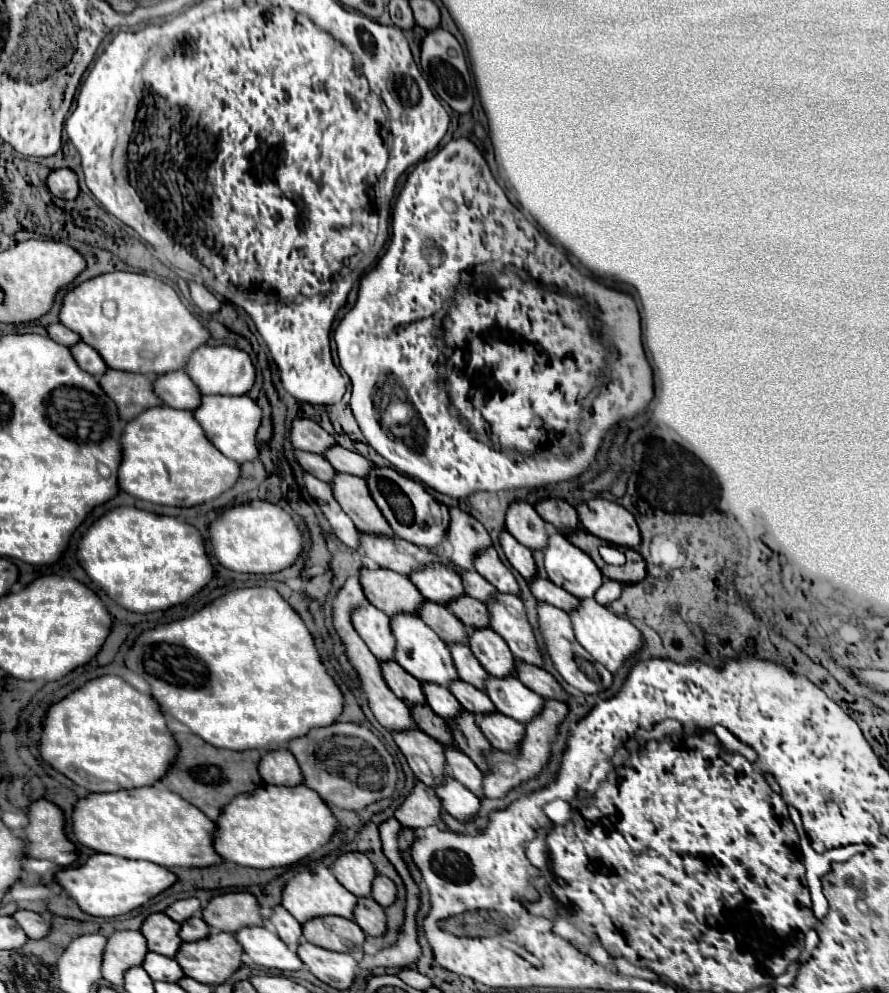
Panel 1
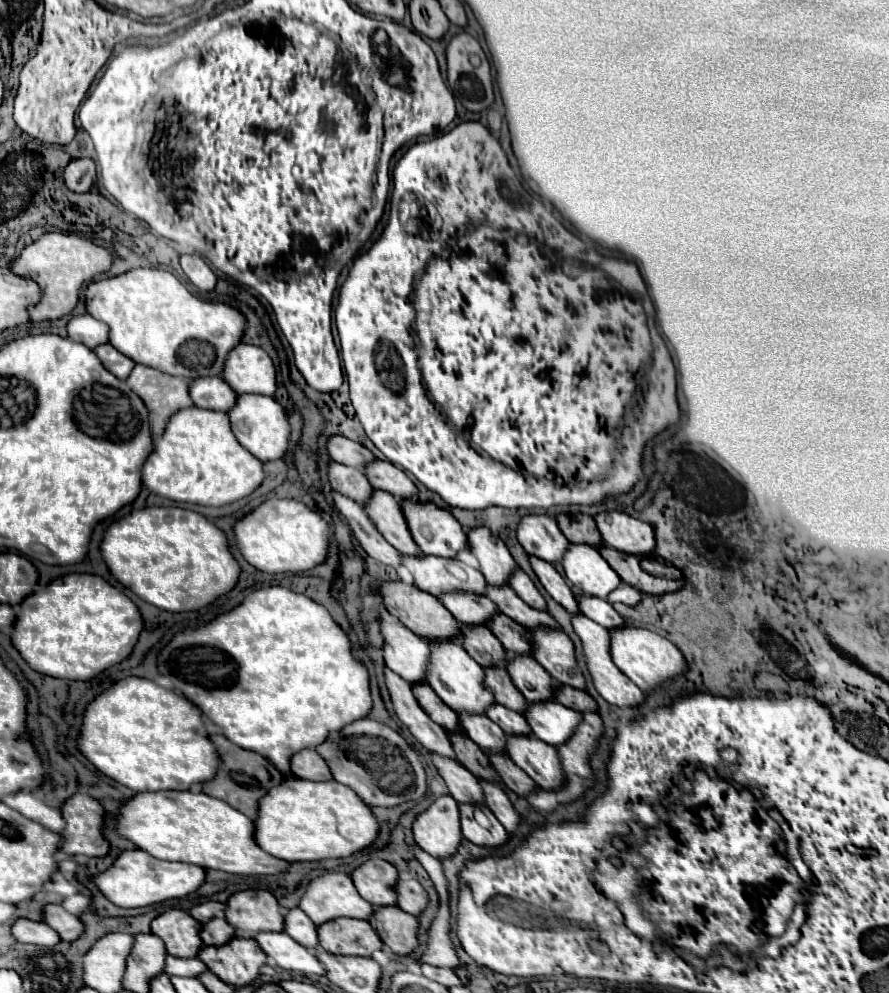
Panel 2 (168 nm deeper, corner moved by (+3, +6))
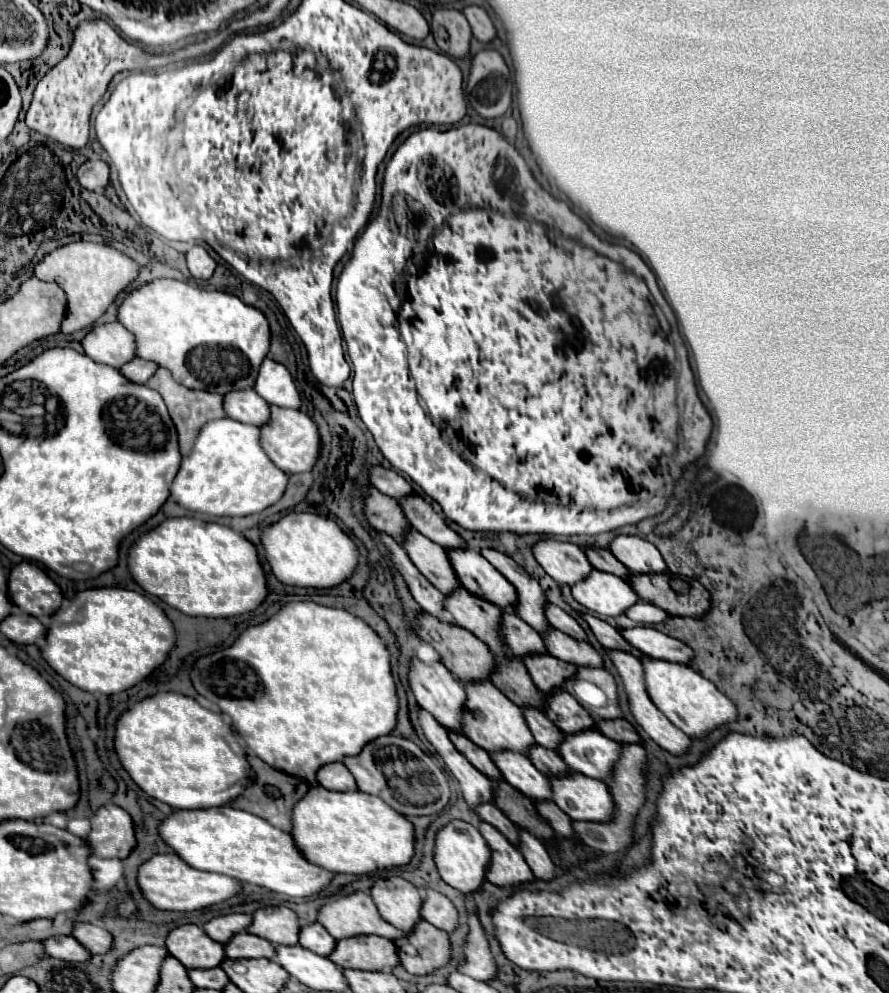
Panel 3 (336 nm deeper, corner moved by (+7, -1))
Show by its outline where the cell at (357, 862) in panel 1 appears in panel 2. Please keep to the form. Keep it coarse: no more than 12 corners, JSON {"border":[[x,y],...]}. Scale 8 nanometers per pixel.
{"border":[[370,857],[352,871],[362,899],[396,905],[396,869]]}

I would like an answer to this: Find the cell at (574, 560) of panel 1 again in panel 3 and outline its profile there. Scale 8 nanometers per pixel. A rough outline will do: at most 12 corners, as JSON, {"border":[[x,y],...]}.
{"border":[[600,570],[572,586],[588,610],[614,618],[640,600],[626,580]]}

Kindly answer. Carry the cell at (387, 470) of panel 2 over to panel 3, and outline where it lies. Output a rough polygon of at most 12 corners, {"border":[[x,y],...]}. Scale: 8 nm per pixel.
{"border":[[422,498],[402,504],[410,524],[432,542],[466,548],[446,520]]}

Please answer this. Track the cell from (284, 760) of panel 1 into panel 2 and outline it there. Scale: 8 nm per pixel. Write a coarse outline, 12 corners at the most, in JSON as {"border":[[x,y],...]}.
{"border":[[312,749],[298,751],[290,761],[292,775],[328,781],[324,759]]}

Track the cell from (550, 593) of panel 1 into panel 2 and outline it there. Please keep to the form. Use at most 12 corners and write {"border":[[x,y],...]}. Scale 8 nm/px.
{"border":[[582,595],[580,613],[602,627],[620,627],[622,615],[604,599]]}

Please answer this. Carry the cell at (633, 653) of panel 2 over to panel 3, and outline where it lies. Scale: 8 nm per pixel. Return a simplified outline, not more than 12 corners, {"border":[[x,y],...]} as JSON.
{"border":[[644,658],[650,698],[690,738],[738,720],[710,680]]}

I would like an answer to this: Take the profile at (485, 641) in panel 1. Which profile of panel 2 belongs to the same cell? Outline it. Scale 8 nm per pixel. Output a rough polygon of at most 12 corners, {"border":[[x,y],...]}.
{"border":[[530,655],[506,671],[528,701],[552,699],[556,681]]}

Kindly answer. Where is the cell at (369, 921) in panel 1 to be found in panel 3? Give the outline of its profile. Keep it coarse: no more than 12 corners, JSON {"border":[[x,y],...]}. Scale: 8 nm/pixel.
{"border":[[428,922],[396,940],[402,966],[416,976],[452,960],[448,932]]}

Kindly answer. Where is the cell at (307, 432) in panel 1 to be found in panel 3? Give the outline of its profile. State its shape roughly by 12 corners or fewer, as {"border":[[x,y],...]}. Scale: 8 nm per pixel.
{"border":[[370,468],[372,484],[402,502],[414,488],[394,470]]}

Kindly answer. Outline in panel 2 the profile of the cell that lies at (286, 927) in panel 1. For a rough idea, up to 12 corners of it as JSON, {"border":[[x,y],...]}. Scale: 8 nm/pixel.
{"border":[[290,909],[284,933],[308,949],[320,949],[316,925]]}

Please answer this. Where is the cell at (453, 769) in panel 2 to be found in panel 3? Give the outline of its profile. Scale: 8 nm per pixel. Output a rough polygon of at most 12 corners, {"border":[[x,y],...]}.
{"border":[[480,804],[476,812],[518,846],[518,826],[494,804]]}

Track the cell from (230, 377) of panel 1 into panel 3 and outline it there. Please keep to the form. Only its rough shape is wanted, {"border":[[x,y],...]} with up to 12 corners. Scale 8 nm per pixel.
{"border":[[264,360],[254,390],[280,408],[300,408],[288,368]]}

